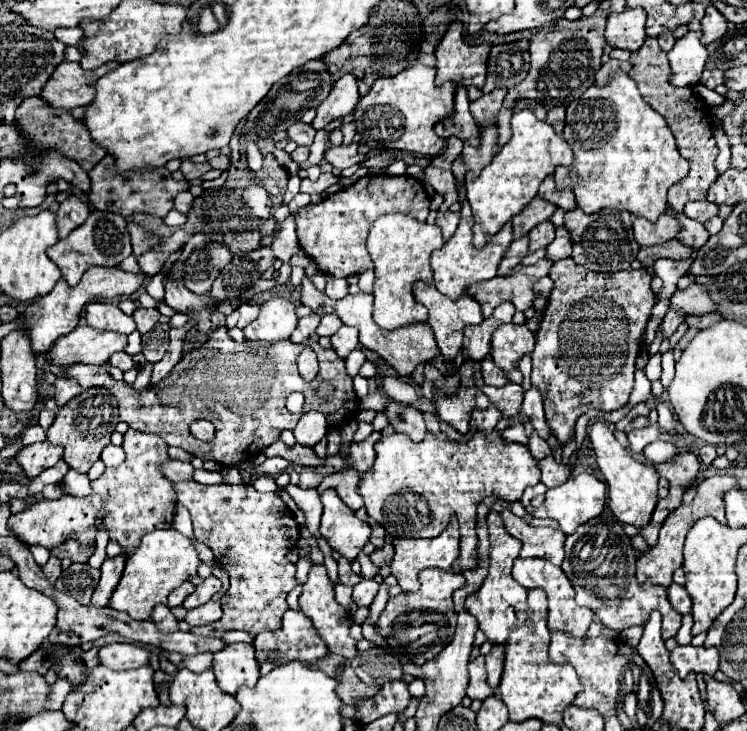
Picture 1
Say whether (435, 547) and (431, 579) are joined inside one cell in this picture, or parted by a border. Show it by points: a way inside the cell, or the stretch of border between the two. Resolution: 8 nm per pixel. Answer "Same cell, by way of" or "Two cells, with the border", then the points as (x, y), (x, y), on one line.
Two cells, with the border (403, 592), (416, 592), (418, 590), (418, 575), (425, 568), (443, 570), (452, 569)

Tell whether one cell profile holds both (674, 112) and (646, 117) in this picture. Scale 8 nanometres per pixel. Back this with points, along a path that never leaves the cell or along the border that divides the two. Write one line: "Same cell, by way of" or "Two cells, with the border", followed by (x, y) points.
Two cells, with the border (628, 73), (637, 83), (641, 96), (667, 120), (671, 132), (675, 135), (677, 148), (682, 157), (689, 162), (689, 165)

